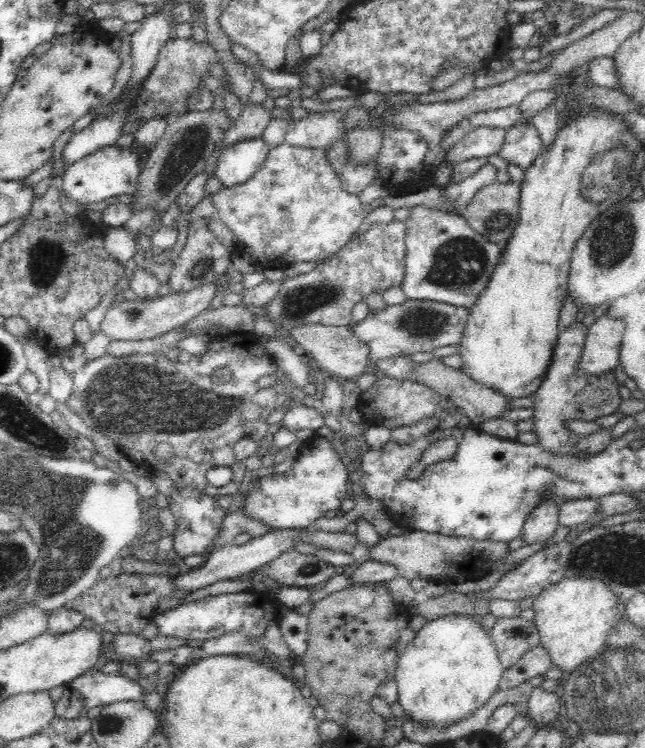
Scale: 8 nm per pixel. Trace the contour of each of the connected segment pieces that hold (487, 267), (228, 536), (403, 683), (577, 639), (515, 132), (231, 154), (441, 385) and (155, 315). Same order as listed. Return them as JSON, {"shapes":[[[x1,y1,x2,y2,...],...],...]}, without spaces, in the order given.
{"shapes":[[[421,204,410,206,409,215,404,224,406,227,406,234,404,234,405,268,404,280,400,286,405,298,431,300,464,308,471,307,494,274,503,248,494,242,490,242,486,237,482,237,479,232,472,229,462,215,426,208]],[[233,511,230,515,224,517,222,528,218,530,218,534,214,536,212,544,208,546,208,550,206,550,206,554,203,556,208,558,220,547,234,544,234,537,242,532,248,532,253,537,259,537,262,534,266,534,266,532,270,532,270,530,273,530,273,528,268,527,268,525,258,520,249,518,242,511]],[[452,614,428,620,416,632,415,638,398,657,394,679,397,682,398,702,407,718,422,725,448,727,462,718,468,718,476,708,480,708,495,693,503,672,490,630,485,629,474,615]],[[562,578,534,600,534,623,540,630,541,645,552,657,554,667,569,673,603,650,608,634,623,617,623,605,616,593,597,578]],[[517,123,505,129,505,138,497,153,508,165,514,165,523,171,541,154,543,144,533,124]],[[252,138,223,146,215,172,224,187,247,182,266,161,269,147,263,138]],[[438,358,430,362,416,363,413,380,428,385,443,398,451,400,474,424,503,416,507,410,512,410,511,403,509,403,512,399,499,394,494,388,476,382,471,376,462,373,460,369,444,365]],[[224,275,198,288,192,288,190,292,169,292,161,297,136,300,128,296,122,304,107,310,100,329,106,336,110,336,111,340,146,340,146,338,163,335,169,330,186,324,191,318,208,309,216,292,216,284,220,282,224,282]]]}

